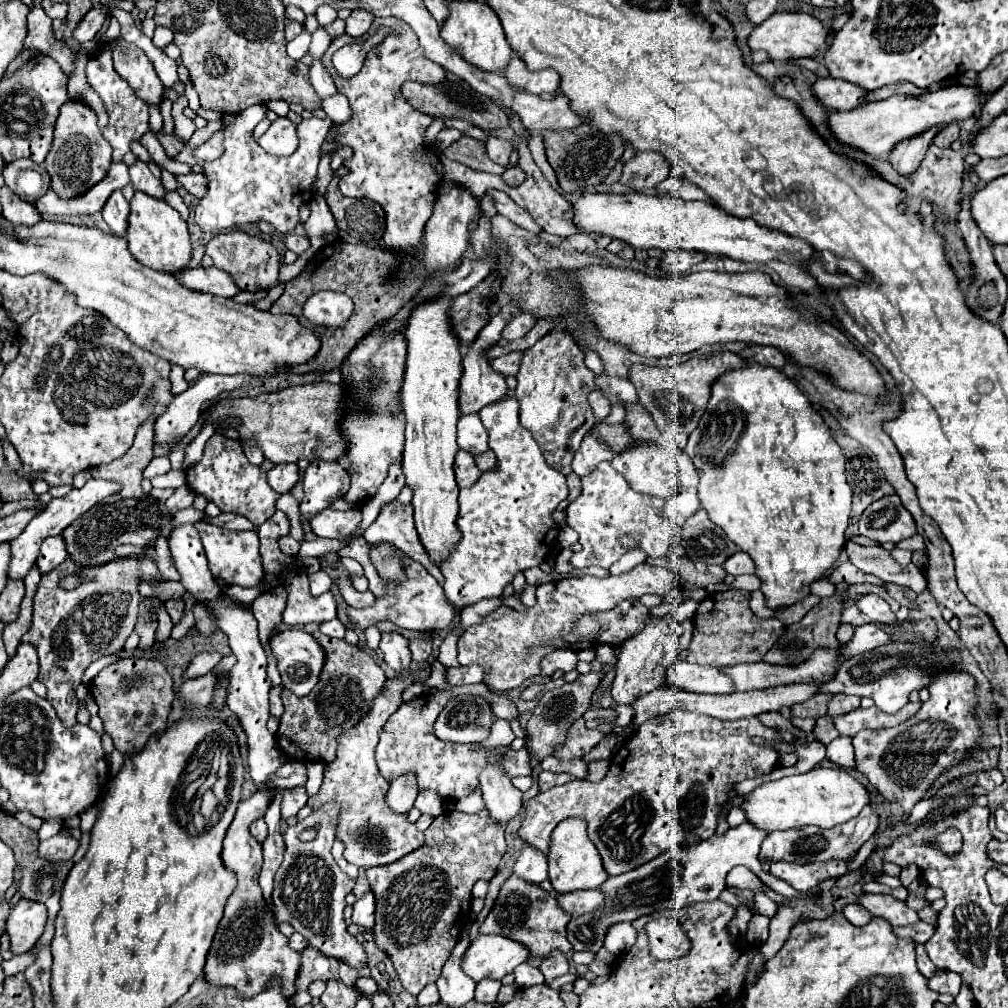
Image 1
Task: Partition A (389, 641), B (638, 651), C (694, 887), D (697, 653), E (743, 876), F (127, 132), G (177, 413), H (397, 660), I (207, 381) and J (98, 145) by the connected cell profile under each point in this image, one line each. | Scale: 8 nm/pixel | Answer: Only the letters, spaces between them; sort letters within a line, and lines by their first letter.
A H
B
C
D
E
F
G I
J

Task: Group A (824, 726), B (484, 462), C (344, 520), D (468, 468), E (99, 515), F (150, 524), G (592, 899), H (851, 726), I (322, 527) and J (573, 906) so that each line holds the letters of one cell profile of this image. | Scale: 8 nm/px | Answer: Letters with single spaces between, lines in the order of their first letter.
A
B
C I
D
E F
G J
H

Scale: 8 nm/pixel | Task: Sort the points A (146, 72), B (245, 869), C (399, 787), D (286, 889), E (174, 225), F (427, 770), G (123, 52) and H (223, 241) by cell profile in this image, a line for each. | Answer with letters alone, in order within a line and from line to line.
A G
B
C
D
E
F
H

